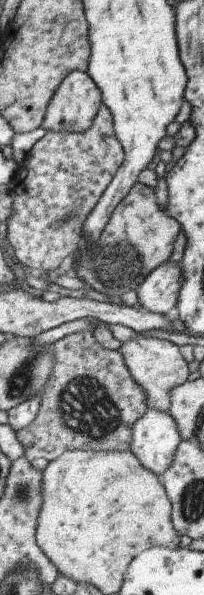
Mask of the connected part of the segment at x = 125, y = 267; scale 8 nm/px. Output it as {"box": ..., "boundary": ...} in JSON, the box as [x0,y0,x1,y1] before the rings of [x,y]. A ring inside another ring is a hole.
{"box":[72,181,180,297],"boundary":[[[138,181],[127,193],[127,196],[121,199],[121,202],[115,207],[115,211],[111,213],[111,217],[109,217],[105,229],[101,231],[101,237],[97,243],[81,247],[83,245],[83,231],[81,231],[81,241],[79,241],[77,250],[72,256],[72,259],[77,263],[76,277],[84,281],[89,289],[114,297],[128,293],[133,289],[136,290],[154,269],[163,265],[165,261],[169,261],[173,255],[175,240],[180,231],[180,224],[173,217],[164,213],[157,205],[155,189]]]}

